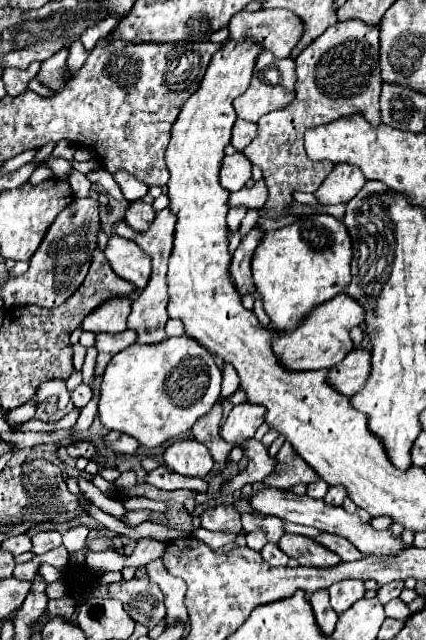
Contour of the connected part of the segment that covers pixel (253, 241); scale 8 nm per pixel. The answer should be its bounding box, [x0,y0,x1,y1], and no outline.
[231,229,263,297]

